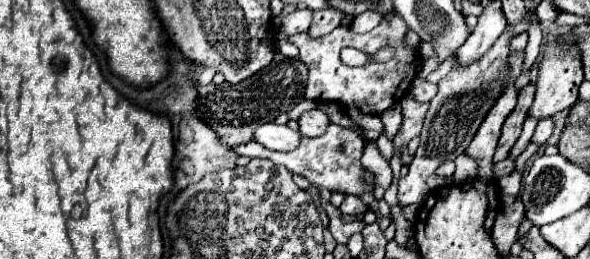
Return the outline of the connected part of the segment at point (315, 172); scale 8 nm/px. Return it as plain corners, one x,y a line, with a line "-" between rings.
329,125
325,135
315,137
315,139
303,137
301,145
295,151
289,151
289,153
265,149
263,145
259,145
255,141
245,143
245,145
235,145
233,149
239,155
271,159
275,165
283,165
291,173
303,175
305,179
309,179
309,183
313,183
317,187
325,187
329,191
339,191
343,195
361,195
361,193
373,193
373,183
367,183
367,179
365,179
367,171
361,165
363,147
365,147
365,141
353,129
341,127
341,125

